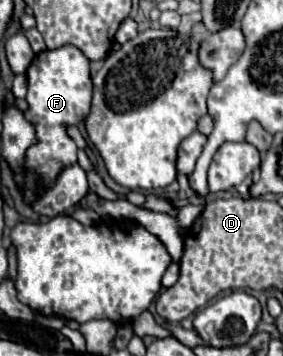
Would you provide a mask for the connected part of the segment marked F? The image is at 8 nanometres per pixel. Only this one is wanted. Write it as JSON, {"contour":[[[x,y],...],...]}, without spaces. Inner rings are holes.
{"contour":[[[74,45],[46,49],[34,57],[26,71],[26,77],[28,77],[26,101],[30,107],[24,115],[36,127],[38,137],[38,143],[26,153],[26,165],[42,173],[44,179],[52,183],[64,165],[76,163],[76,145],[66,135],[66,125],[78,125],[88,115],[92,101],[90,61]]]}

